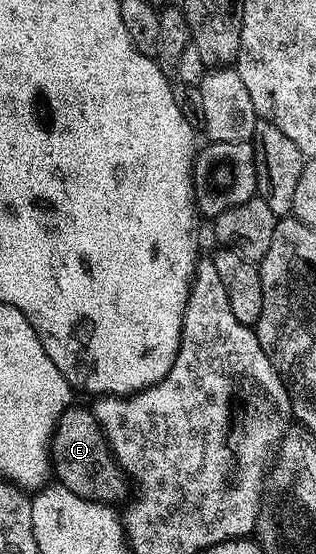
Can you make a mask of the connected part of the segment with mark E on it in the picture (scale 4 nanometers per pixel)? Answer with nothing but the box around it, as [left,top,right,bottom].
[51,405,127,505]

